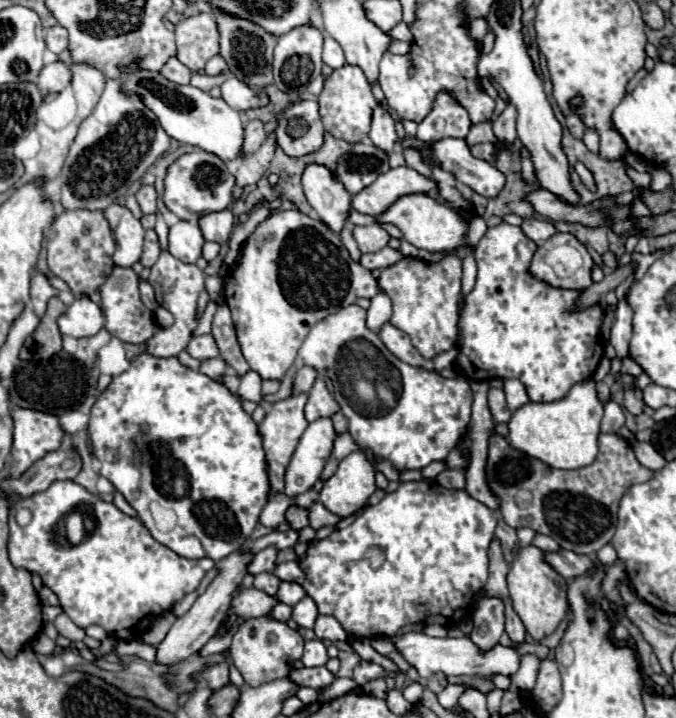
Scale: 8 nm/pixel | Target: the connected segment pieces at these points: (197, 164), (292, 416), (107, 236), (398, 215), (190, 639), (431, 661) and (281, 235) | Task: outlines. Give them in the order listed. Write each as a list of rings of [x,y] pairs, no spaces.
[[[194,148],[192,152],[182,154],[176,162],[168,166],[164,178],[164,204],[180,220],[196,220],[204,214],[230,208],[234,200],[234,190],[236,178],[228,172],[226,164],[216,154]]]
[[[298,394],[298,396],[290,396],[284,398],[280,402],[276,402],[272,406],[272,410],[266,414],[264,422],[260,424],[260,434],[264,438],[264,450],[266,450],[266,462],[268,462],[268,476],[270,476],[270,486],[272,486],[272,494],[282,492],[284,490],[284,472],[286,466],[296,450],[296,444],[300,440],[300,436],[304,434],[308,420],[304,418],[304,404],[308,400],[308,394]]]
[[[62,210],[48,228],[46,240],[50,270],[72,288],[76,298],[96,292],[114,268],[112,230],[104,214],[98,210]]]
[[[408,194],[398,198],[384,214],[372,218],[366,214],[360,214],[356,210],[350,212],[348,218],[350,224],[374,224],[374,222],[392,222],[396,224],[404,238],[416,246],[416,248],[424,248],[428,252],[442,252],[442,254],[454,254],[458,252],[464,244],[466,244],[466,236],[468,236],[468,222],[450,206],[434,200],[432,196],[426,194]]]
[[[240,546],[236,552],[232,552],[230,556],[226,556],[226,558],[216,562],[218,574],[212,580],[212,584],[206,588],[204,594],[200,594],[196,598],[194,606],[174,622],[174,626],[168,632],[168,636],[156,646],[158,648],[158,662],[172,664],[172,662],[178,662],[182,658],[188,658],[190,654],[198,652],[210,638],[216,636],[216,630],[218,630],[218,626],[222,622],[222,616],[228,612],[230,600],[232,600],[232,592],[240,586],[242,578],[246,576],[246,566],[248,566],[248,562],[252,562],[252,558],[254,558],[254,554],[250,554],[246,546]]]
[[[408,632],[408,634],[400,634],[400,636],[392,636],[388,640],[402,654],[402,658],[410,666],[414,666],[418,670],[418,674],[424,678],[428,678],[436,672],[442,672],[446,676],[462,676],[462,674],[480,674],[480,676],[482,674],[484,676],[504,674],[504,676],[512,676],[520,666],[520,656],[512,648],[498,644],[490,652],[480,652],[472,644],[470,638],[432,638],[432,636],[426,636],[424,632]]]
[[[298,210],[278,212],[258,224],[256,232],[244,244],[236,270],[232,270],[232,274],[228,276],[228,284],[224,286],[224,290],[236,324],[242,354],[248,360],[250,368],[262,376],[262,380],[284,378],[284,374],[296,360],[306,332],[318,320],[338,312],[344,306],[354,304],[356,298],[372,298],[380,292],[372,272],[350,258],[340,238],[332,230],[328,230],[322,220],[310,218]]]

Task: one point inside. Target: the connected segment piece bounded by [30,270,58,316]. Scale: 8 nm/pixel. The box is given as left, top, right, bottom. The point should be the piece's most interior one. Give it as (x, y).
(40, 290)

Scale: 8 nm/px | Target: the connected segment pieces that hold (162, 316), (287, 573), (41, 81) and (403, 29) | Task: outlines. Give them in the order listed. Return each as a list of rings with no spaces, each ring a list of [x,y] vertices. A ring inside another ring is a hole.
[[[158,306],[154,311],[154,320],[161,327],[170,327],[174,323],[172,314],[162,306]]]
[[[282,562],[282,564],[274,566],[272,574],[280,580],[290,580],[290,582],[298,582],[298,584],[304,582],[304,572],[300,570],[300,566],[296,562]]]
[[[52,62],[52,64],[46,64],[38,76],[38,88],[40,92],[46,96],[46,94],[52,94],[52,92],[62,92],[68,84],[70,84],[70,78],[72,78],[72,72],[70,68],[66,68],[64,62]]]
[[[400,22],[398,26],[394,26],[390,32],[386,32],[390,38],[394,40],[404,40],[404,42],[412,42],[412,34],[408,30],[408,26],[404,26],[404,22]]]

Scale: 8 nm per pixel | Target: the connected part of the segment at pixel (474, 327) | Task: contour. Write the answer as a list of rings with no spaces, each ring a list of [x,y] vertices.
[[[502,222],[486,230],[476,248],[476,284],[472,292],[464,296],[464,306],[458,312],[458,356],[454,360],[454,368],[468,380],[476,382],[492,378],[518,378],[532,402],[554,402],[564,398],[576,382],[592,378],[600,362],[600,354],[596,350],[604,350],[600,342],[604,310],[600,304],[588,310],[578,310],[574,302],[580,292],[552,288],[532,278],[528,274],[528,266],[534,252],[536,244],[518,226]]]

